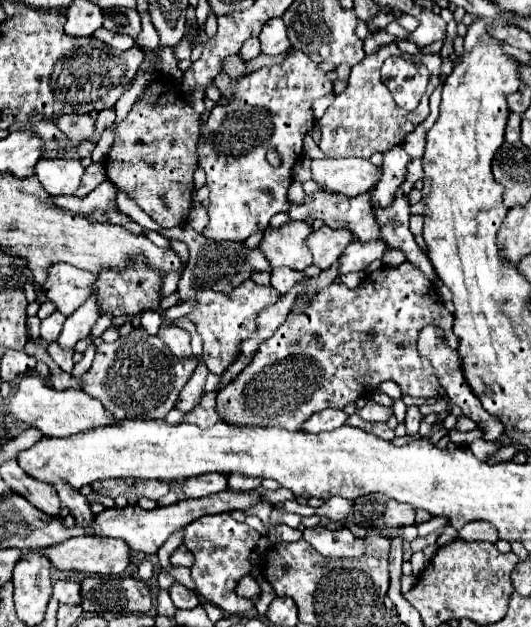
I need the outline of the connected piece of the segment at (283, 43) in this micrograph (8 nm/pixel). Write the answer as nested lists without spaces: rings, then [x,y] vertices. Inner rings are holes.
[[[274,18],[266,22],[266,26],[262,26],[258,34],[258,40],[260,40],[260,52],[268,56],[278,56],[290,50],[290,40],[286,36],[286,26],[282,18]]]

